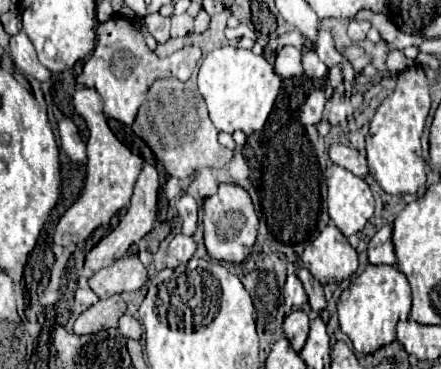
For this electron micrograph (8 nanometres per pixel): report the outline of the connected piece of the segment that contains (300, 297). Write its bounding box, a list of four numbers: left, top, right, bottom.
[283,272,307,308]

